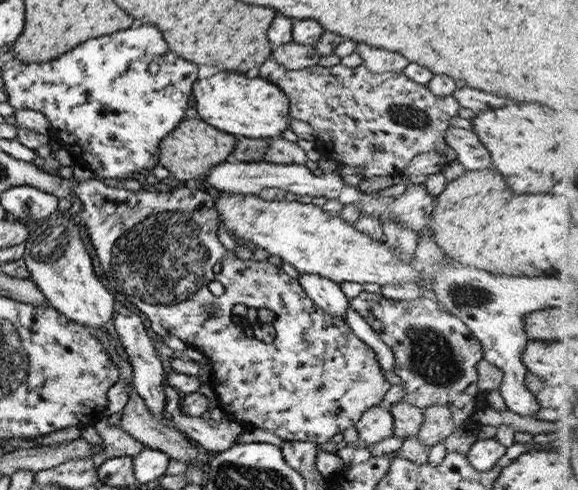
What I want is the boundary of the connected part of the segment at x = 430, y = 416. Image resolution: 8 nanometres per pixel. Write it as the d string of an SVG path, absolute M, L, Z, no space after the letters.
M431 405L423 409L423 420L418 433L412 438L424 445L434 445L448 437L455 430L451 411L441 405Z

